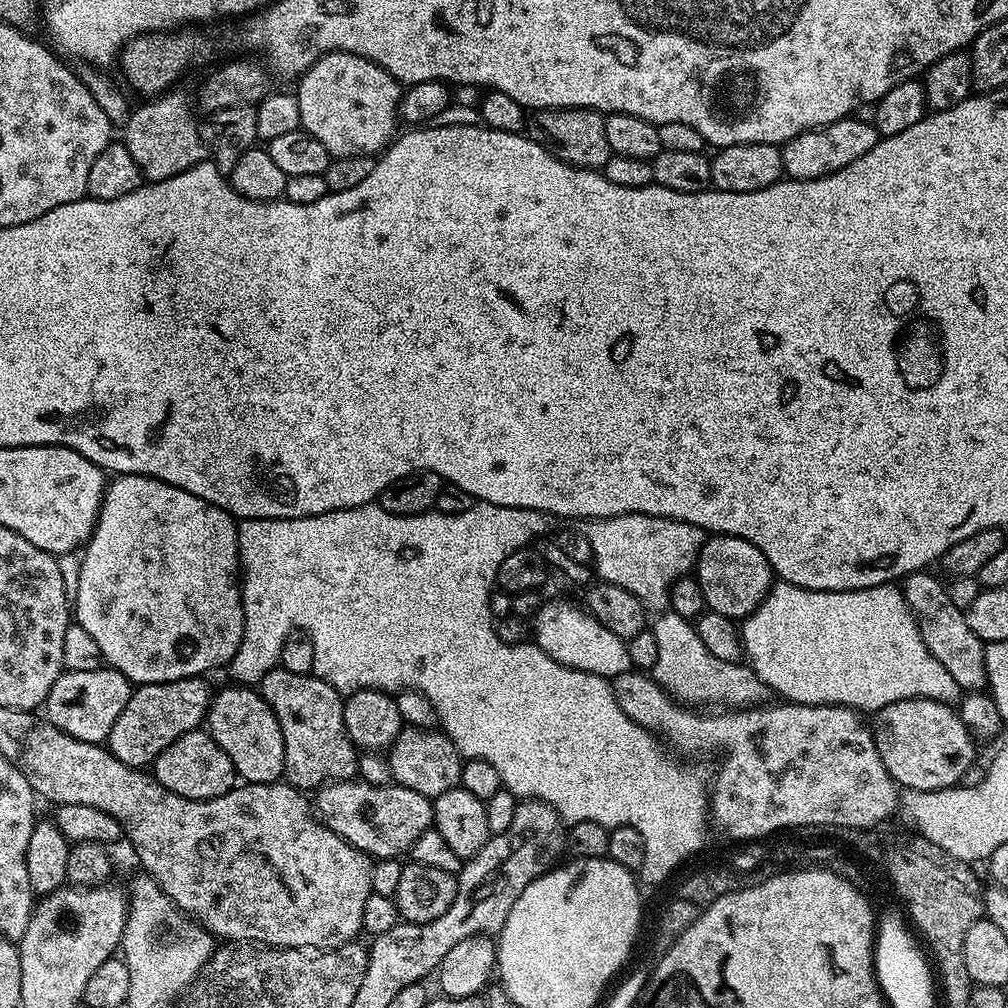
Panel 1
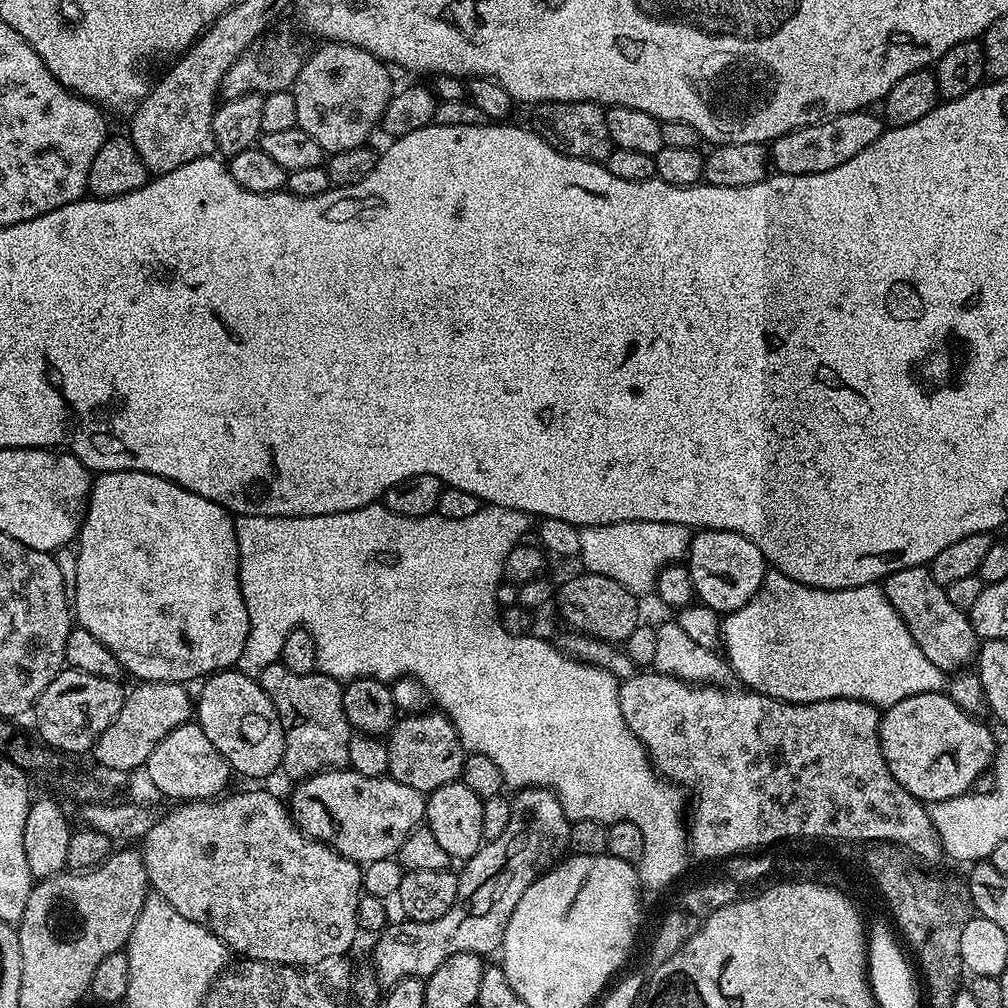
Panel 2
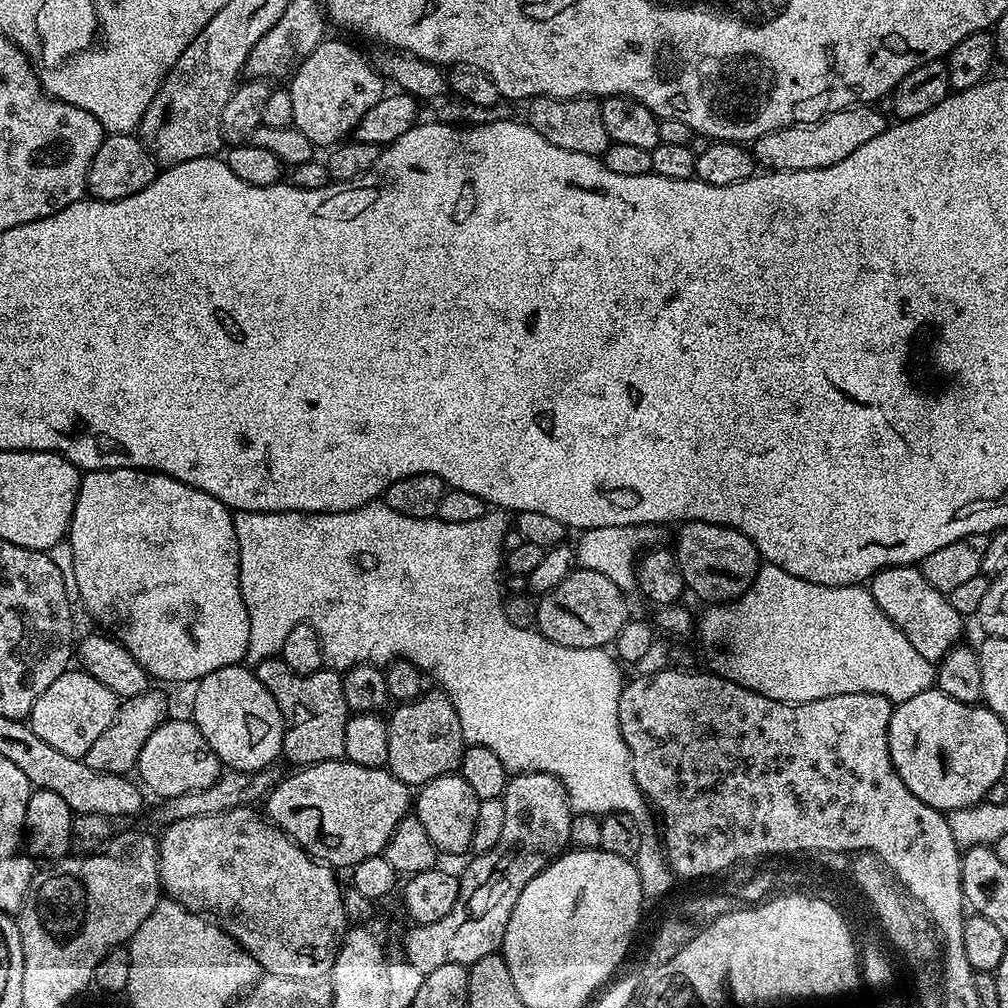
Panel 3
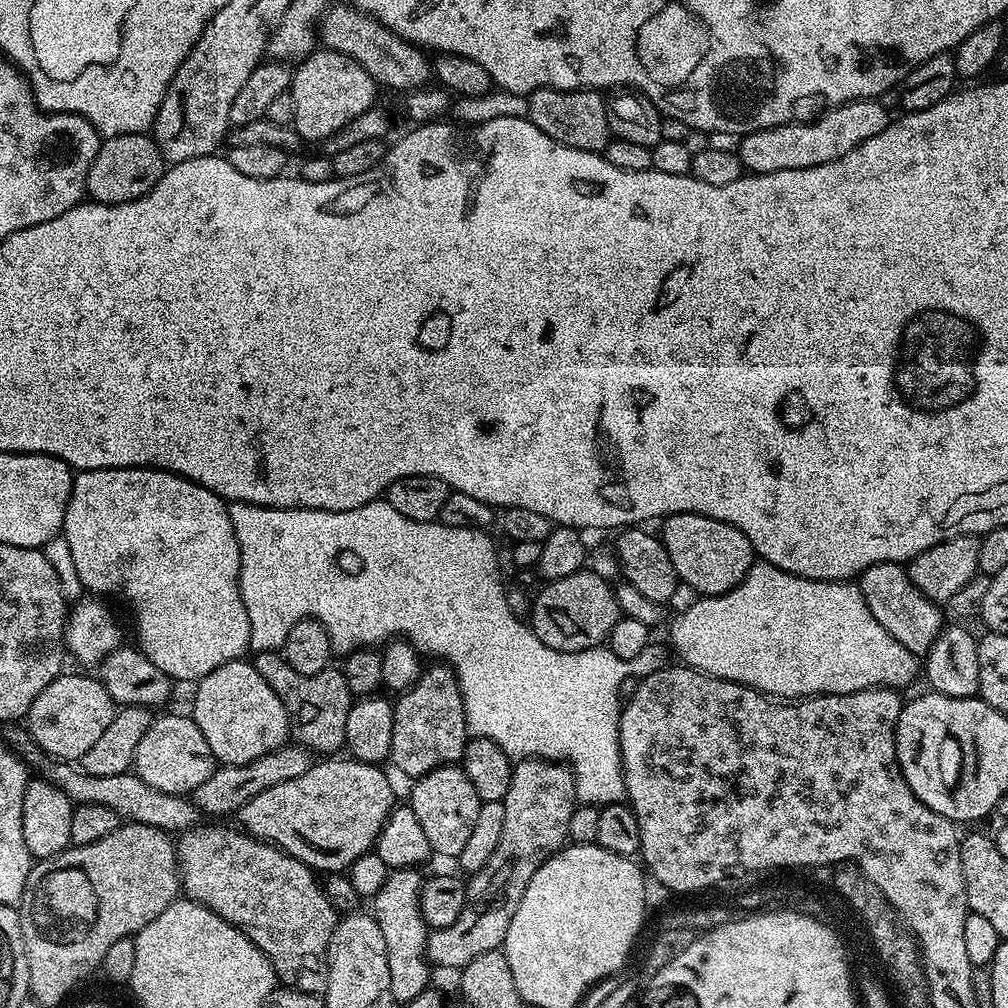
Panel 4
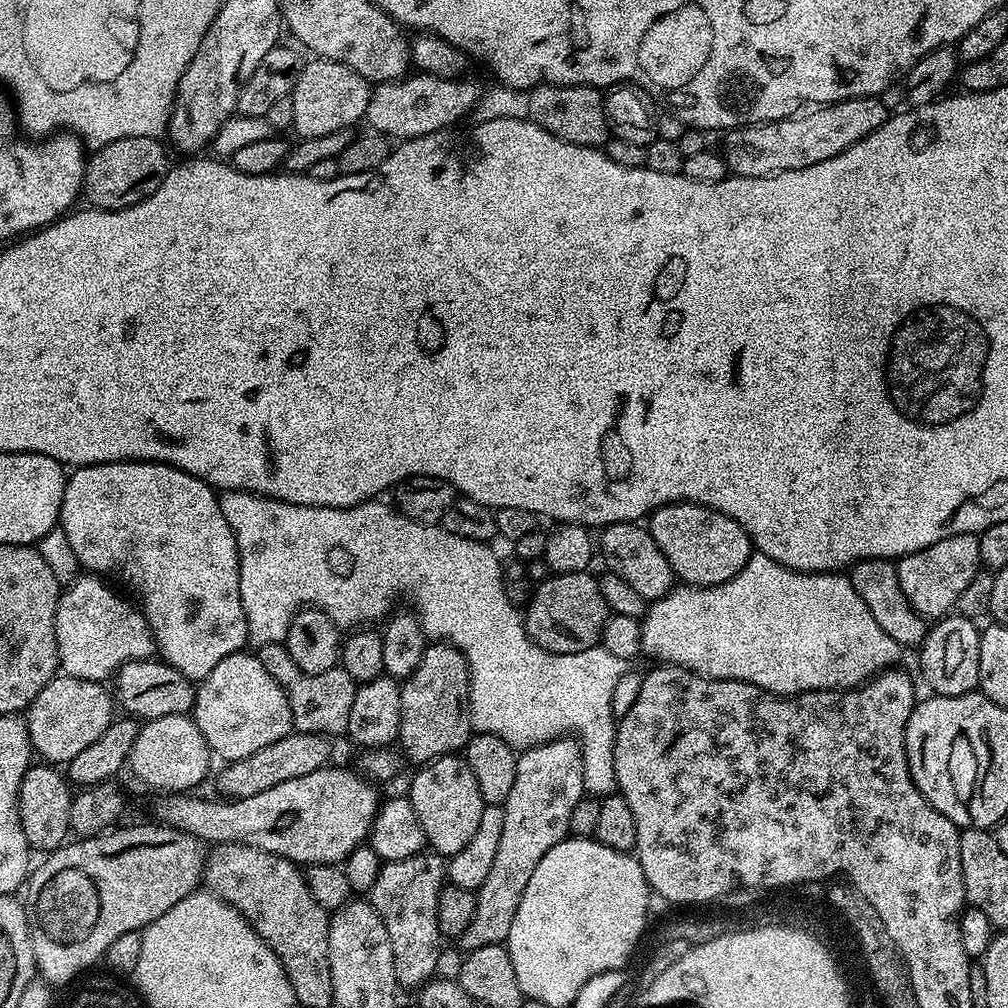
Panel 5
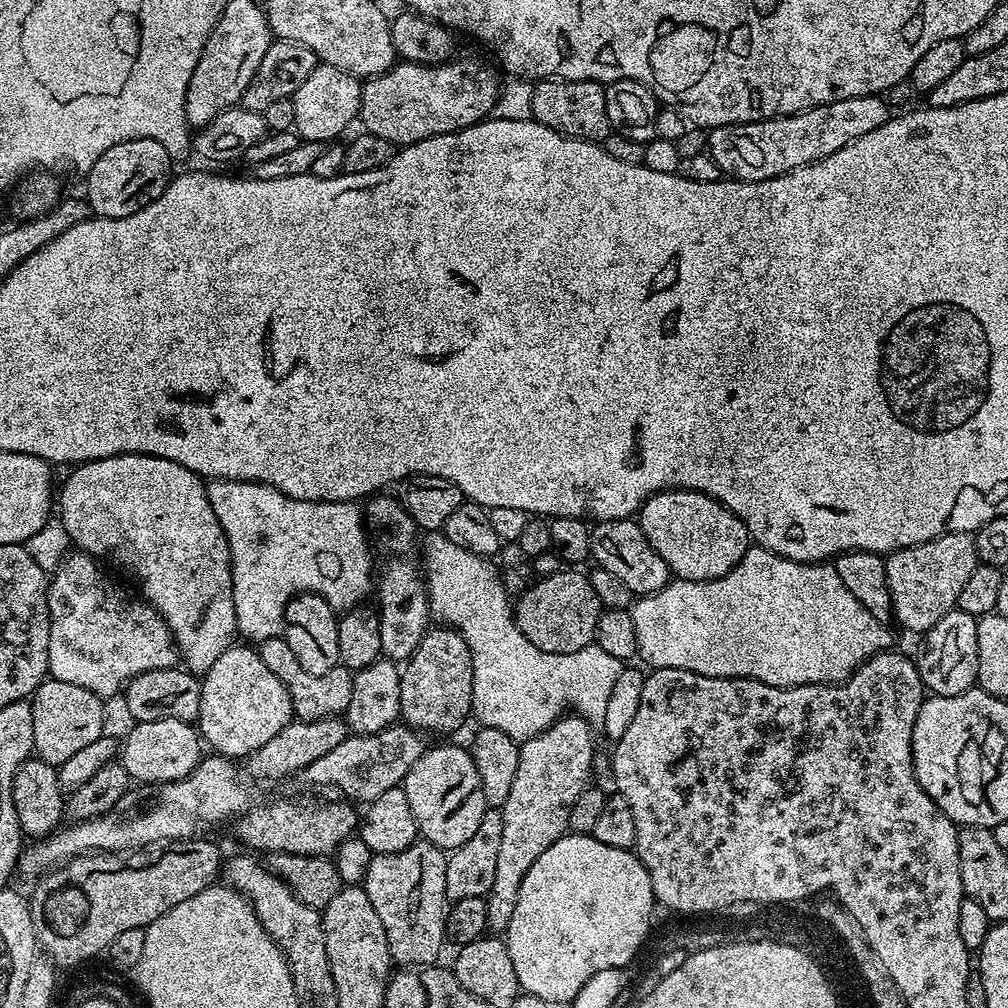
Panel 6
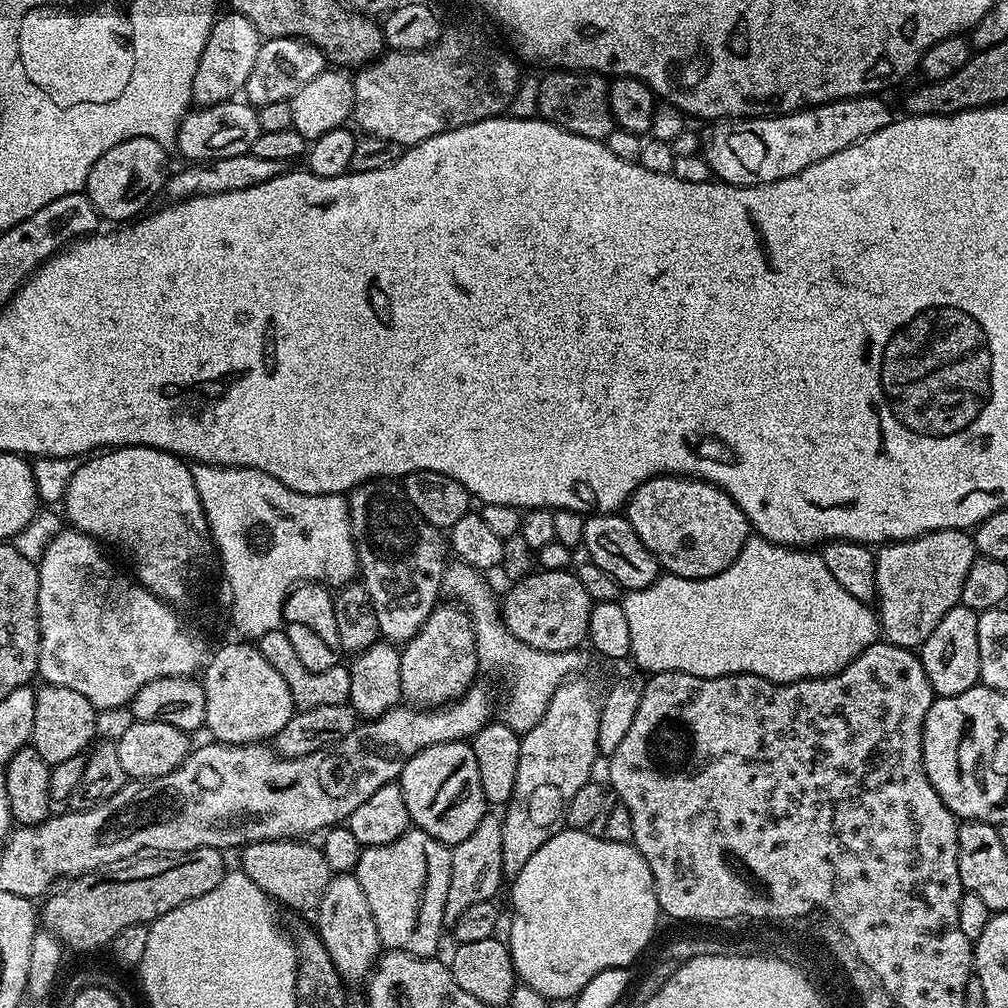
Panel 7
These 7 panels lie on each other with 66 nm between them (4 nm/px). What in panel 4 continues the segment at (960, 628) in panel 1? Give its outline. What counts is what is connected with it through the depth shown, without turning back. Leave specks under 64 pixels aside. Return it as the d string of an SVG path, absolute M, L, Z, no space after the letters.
M872 564L860 573L858 583L862 598L866 598L866 606L870 606L870 614L874 614L878 626L882 626L882 630L886 630L890 638L902 642L902 646L906 646L906 650L910 650L918 658L927 657L932 644L946 627L945 613L937 601L926 598L926 594L922 594L918 586L914 586L905 565Z

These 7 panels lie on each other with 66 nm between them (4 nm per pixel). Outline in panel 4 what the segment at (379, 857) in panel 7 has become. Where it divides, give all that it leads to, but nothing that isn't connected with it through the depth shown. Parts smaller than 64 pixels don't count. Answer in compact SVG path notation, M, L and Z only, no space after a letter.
M398 868L389 871L382 890L371 897L370 914L378 922L378 930L382 930L382 938L386 938L386 962L390 962L390 990L392 999L403 1006L410 998L418 998L430 987L428 971L430 965L427 958L428 923L424 921L420 909L421 873L415 868Z

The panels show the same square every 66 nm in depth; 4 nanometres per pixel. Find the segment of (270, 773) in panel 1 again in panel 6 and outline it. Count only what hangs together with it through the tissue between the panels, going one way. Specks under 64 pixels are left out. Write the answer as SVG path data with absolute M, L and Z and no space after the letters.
M233 646L225 650L222 658L218 658L218 662L214 662L214 666L210 666L210 670L203 673L200 686L202 702L198 731L203 743L207 747L209 744L213 753L229 758L246 758L251 752L258 750L258 746L266 746L266 742L270 742L270 738L274 738L274 734L278 734L278 730L282 730L282 726L286 726L294 718L292 699L286 686L282 686L282 682L274 678L273 672L262 662L255 647L244 647L248 648Z

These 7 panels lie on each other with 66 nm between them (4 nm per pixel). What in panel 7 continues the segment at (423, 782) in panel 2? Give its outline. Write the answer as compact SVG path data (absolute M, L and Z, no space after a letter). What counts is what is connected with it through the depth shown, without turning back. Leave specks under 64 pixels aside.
M441 603L428 615L418 634L403 645L400 654L400 694L417 708L443 708L451 700L457 700L477 683L476 672L481 671L472 619L463 607L447 603Z

